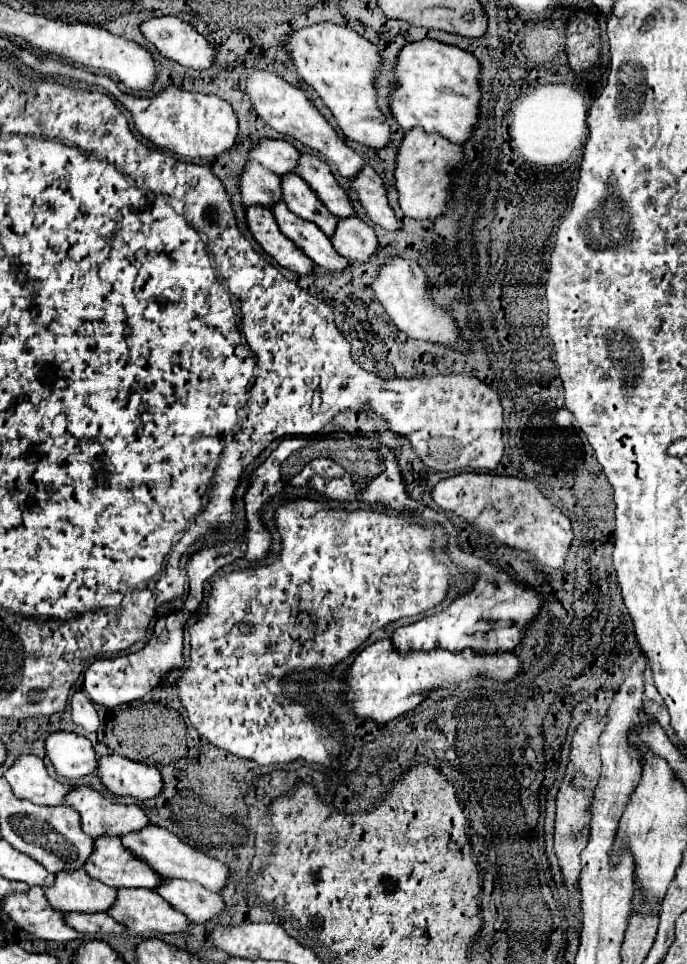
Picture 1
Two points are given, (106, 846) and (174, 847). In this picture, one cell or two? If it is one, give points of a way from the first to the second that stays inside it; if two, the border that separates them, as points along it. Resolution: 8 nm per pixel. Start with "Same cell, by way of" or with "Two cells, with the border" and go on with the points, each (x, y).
Two cells, with the border (120, 837), (121, 843), (137, 859), (148, 863), (149, 867), (156, 871), (163, 879)

